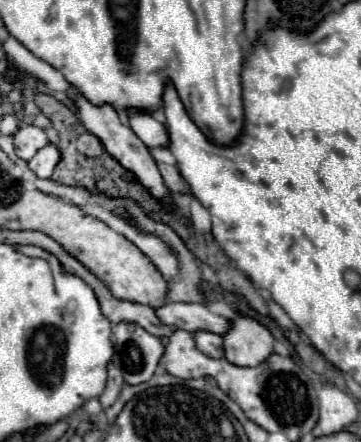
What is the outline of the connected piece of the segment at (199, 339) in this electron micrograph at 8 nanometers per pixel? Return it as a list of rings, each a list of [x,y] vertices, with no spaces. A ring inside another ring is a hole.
[[[195,331],[195,343],[197,343],[197,349],[213,359],[221,359],[223,357],[223,339],[221,335],[217,333],[211,333],[211,331]]]

